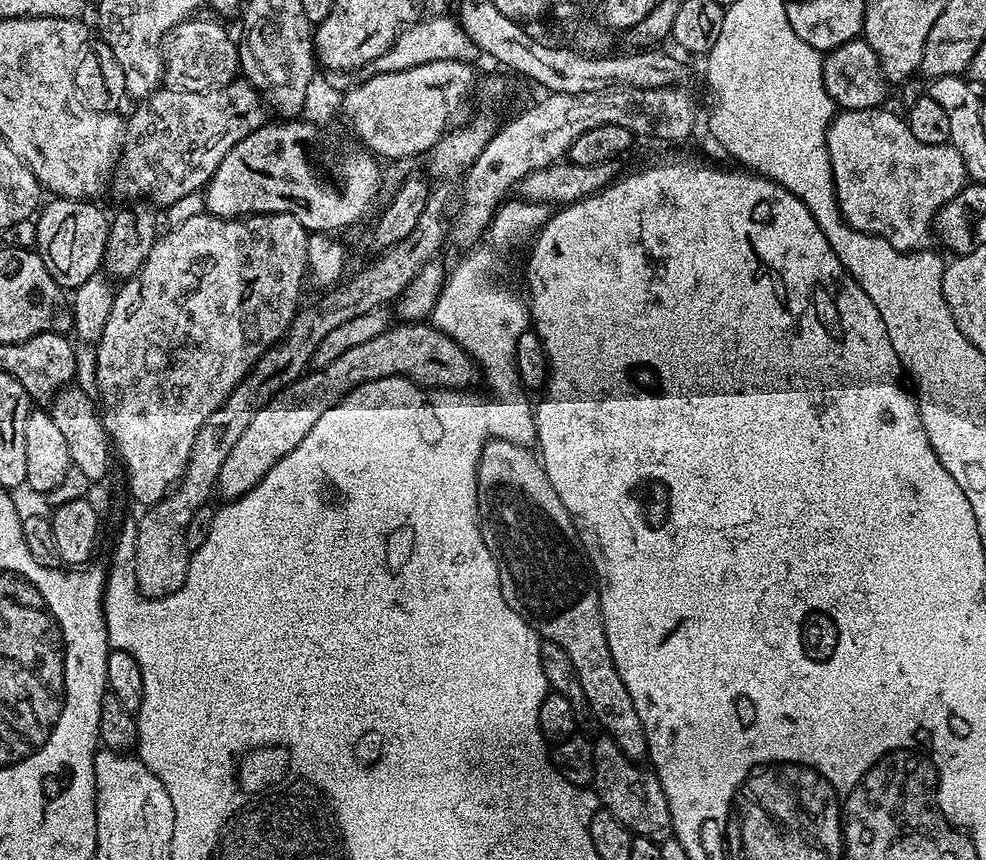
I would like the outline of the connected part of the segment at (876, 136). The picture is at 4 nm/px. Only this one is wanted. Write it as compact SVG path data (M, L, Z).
M881 106L878 108L867 108L866 110L840 110L828 123L826 146L830 154L832 181L836 187L836 204L840 207L840 215L844 217L844 221L854 230L869 232L871 236L880 236L886 242L890 242L890 246L894 246L900 252L919 252L931 245L928 243L933 243L934 221L937 212L940 211L940 207L946 202L950 202L950 198L957 196L963 190L964 185L969 183L966 162L962 162L962 154L958 154L958 150L954 150L954 146L950 143L927 144L926 142L918 142L918 138L914 138L914 134L910 134L910 126L907 119L903 115L895 116L894 113L887 112L886 109L887 107Z

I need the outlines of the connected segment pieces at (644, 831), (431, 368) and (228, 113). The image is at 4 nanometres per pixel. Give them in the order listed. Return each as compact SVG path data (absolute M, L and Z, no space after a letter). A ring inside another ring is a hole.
M606 734L592 740L594 750L594 778L592 784L603 811L614 814L622 826L632 833L645 836L657 842L663 842L673 835L670 806L666 802L666 794L660 785L655 772L640 769L635 760L626 758L622 750Z
M431 322L393 323L382 334L378 334L378 338L370 338L370 342L362 342L360 345L352 347L351 350L346 350L346 354L334 358L334 362L330 362L326 366L313 367L297 378L293 384L287 384L274 398L270 398L268 405L262 410L258 410L258 414L254 414L250 427L242 433L242 438L238 438L234 450L230 450L230 454L226 454L226 462L222 462L222 470L216 479L219 495L221 492L225 501L236 500L254 486L258 486L260 479L281 458L290 454L290 450L294 450L294 446L298 446L298 442L302 442L302 438L306 438L306 434L310 434L314 422L318 422L318 418L322 418L322 414L326 414L326 410L339 404L352 389L362 386L366 382L374 382L375 379L390 376L411 377L415 383L432 390L437 388L468 390L473 387L471 384L475 382L476 376L478 380L478 364L472 359L471 353L464 349L458 341L441 332Z
M237 78L229 82L221 88L211 88L208 92L191 92L190 90L178 90L177 88L169 88L161 86L152 93L151 96L139 101L135 105L136 109L132 112L132 117L126 120L126 139L124 141L124 151L120 153L118 167L114 172L114 188L121 192L124 196L132 196L128 198L147 198L153 205L167 206L178 202L178 198L186 198L186 194L201 191L211 179L215 171L218 170L219 163L226 158L232 147L238 142L242 142L242 138L246 138L254 130L258 130L266 123L266 101L261 92L255 88L249 80Z

